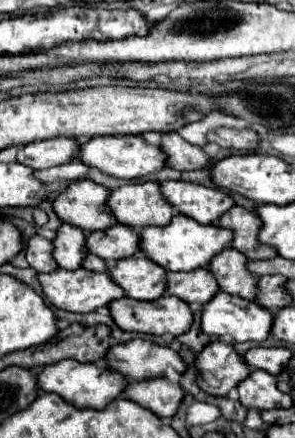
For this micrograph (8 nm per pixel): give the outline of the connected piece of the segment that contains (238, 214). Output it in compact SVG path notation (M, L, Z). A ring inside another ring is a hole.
M234 206L218 220L218 226L234 230L234 242L232 246L246 254L250 260L268 260L274 258L276 248L266 246L258 240L258 232L262 228L262 222L258 220L258 214L252 210L246 210L242 206Z

